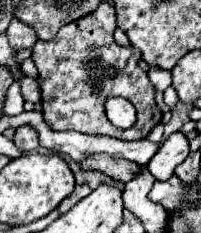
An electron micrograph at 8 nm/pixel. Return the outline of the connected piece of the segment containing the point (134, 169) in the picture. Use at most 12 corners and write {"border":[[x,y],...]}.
{"border":[[94,153],[80,161],[82,171],[100,171],[120,183],[140,165]]}

